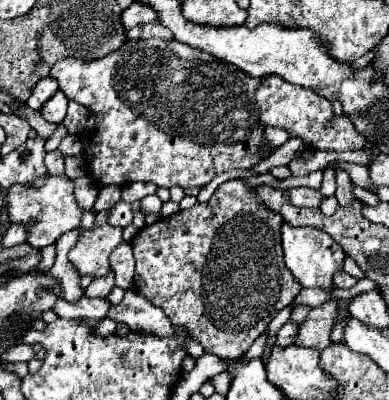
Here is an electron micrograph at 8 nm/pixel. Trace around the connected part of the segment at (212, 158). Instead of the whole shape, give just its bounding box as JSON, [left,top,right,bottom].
[50,39,274,189]

